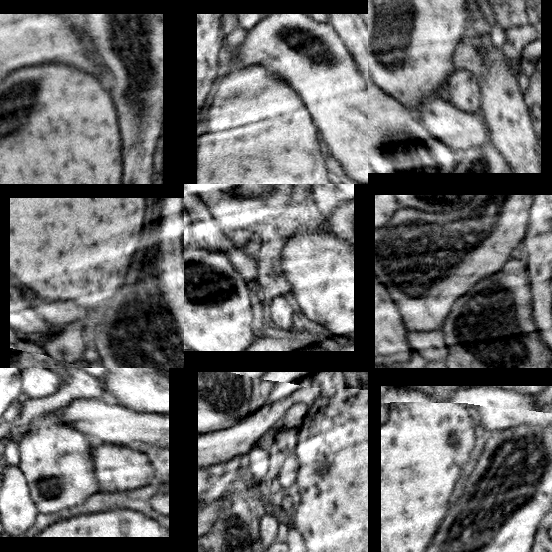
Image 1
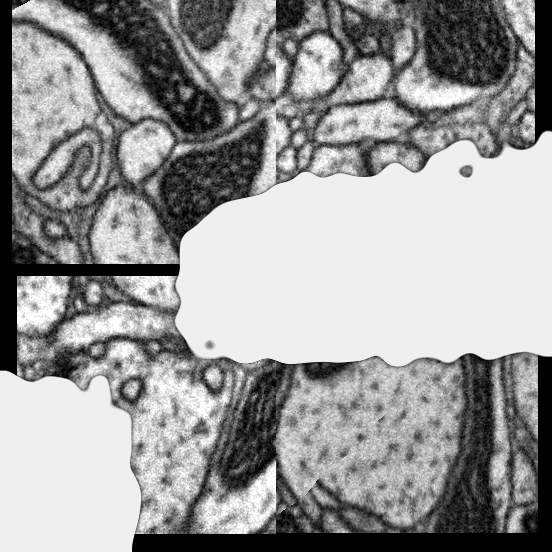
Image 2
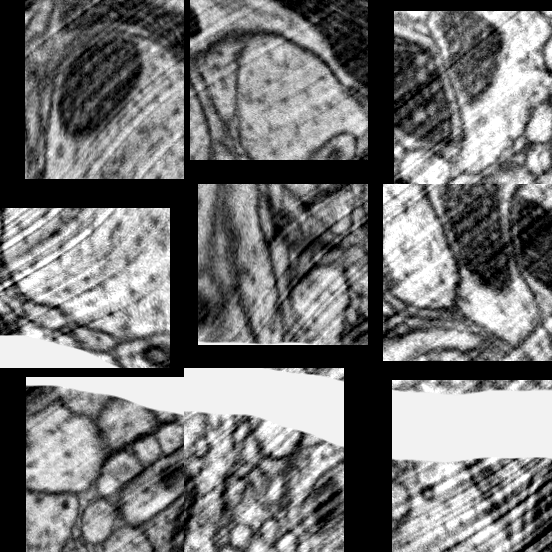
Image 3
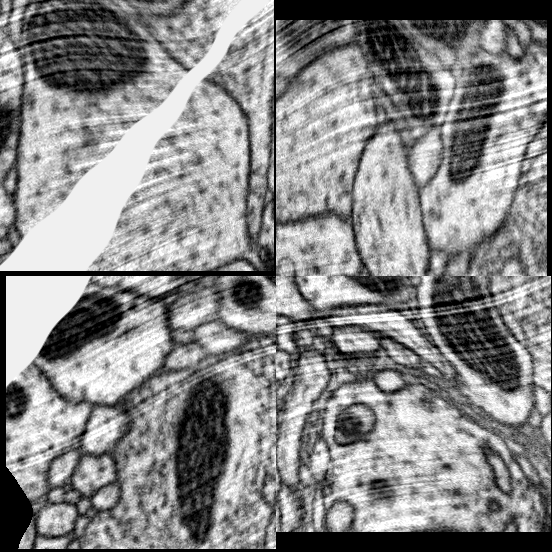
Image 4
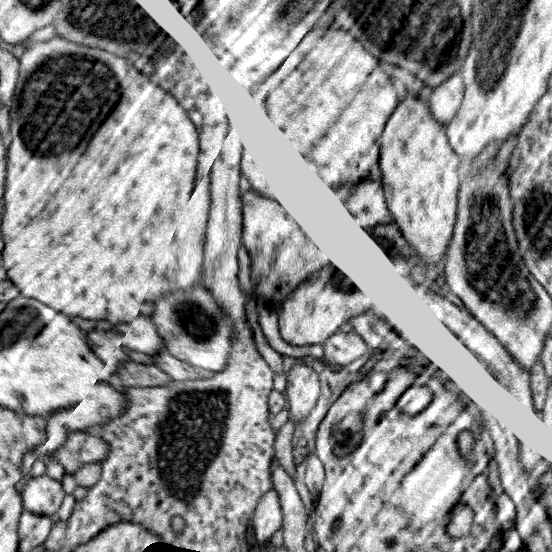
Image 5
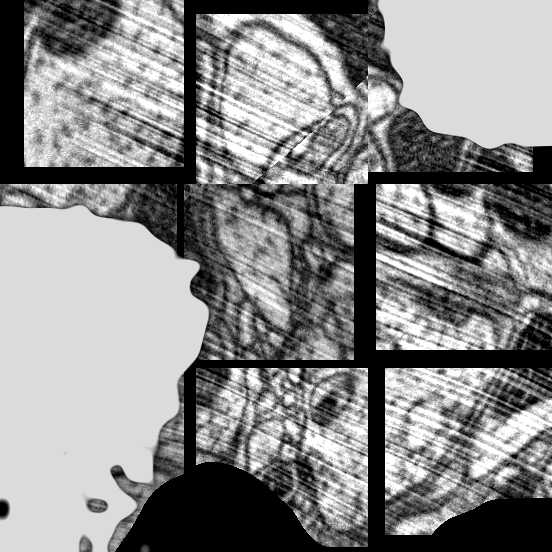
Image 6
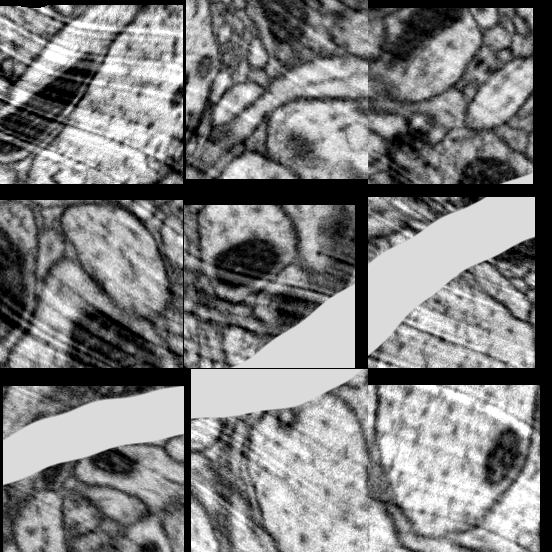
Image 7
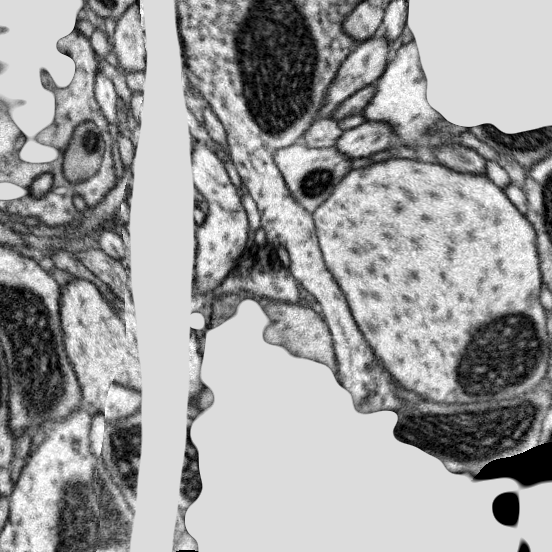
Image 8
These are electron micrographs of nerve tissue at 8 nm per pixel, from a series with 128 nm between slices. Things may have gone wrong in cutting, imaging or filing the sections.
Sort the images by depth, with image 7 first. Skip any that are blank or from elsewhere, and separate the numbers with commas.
7, 1, 2, 6, 3, 8, 5, 4

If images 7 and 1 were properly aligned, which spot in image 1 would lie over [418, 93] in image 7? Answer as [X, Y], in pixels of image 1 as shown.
[61, 410]

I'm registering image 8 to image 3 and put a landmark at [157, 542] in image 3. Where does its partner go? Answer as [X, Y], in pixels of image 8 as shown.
[327, 46]

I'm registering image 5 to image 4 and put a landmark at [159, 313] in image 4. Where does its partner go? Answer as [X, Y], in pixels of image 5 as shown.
[103, 343]

